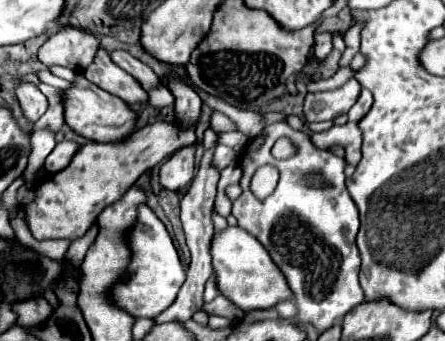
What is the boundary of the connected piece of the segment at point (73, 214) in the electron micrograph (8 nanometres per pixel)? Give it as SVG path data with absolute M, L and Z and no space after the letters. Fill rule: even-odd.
M157 121L135 131L125 143L87 143L83 145L71 163L51 175L45 177L37 187L37 197L27 205L27 223L35 239L77 239L81 237L97 215L109 205L121 199L125 193L145 171L153 169L167 155L175 153L185 145L195 143L195 127L189 131L177 131L171 121Z

